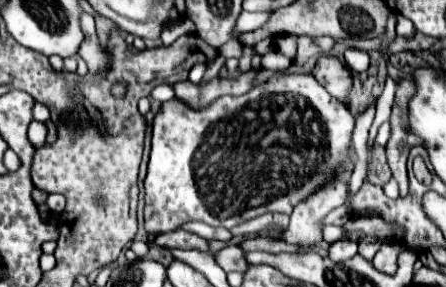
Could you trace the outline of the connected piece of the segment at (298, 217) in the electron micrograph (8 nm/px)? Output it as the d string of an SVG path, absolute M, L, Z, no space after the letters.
M339 173L339 181L331 185L331 189L323 189L323 193L315 193L311 201L303 201L291 213L289 227L281 233L285 243L297 245L301 253L309 249L317 249L317 243L323 241L323 219L347 199L347 183L343 173Z

